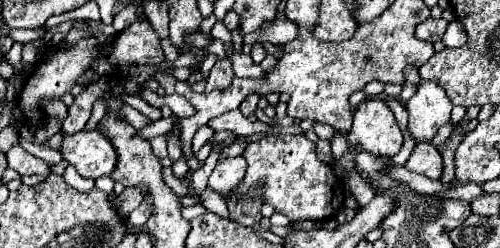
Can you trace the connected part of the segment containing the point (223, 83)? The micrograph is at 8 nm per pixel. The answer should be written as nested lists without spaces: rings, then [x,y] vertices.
[[[220,60],[220,62],[214,64],[214,68],[210,72],[206,90],[208,88],[228,88],[232,78],[234,78],[234,72],[232,72],[232,66],[230,66],[230,60]]]

